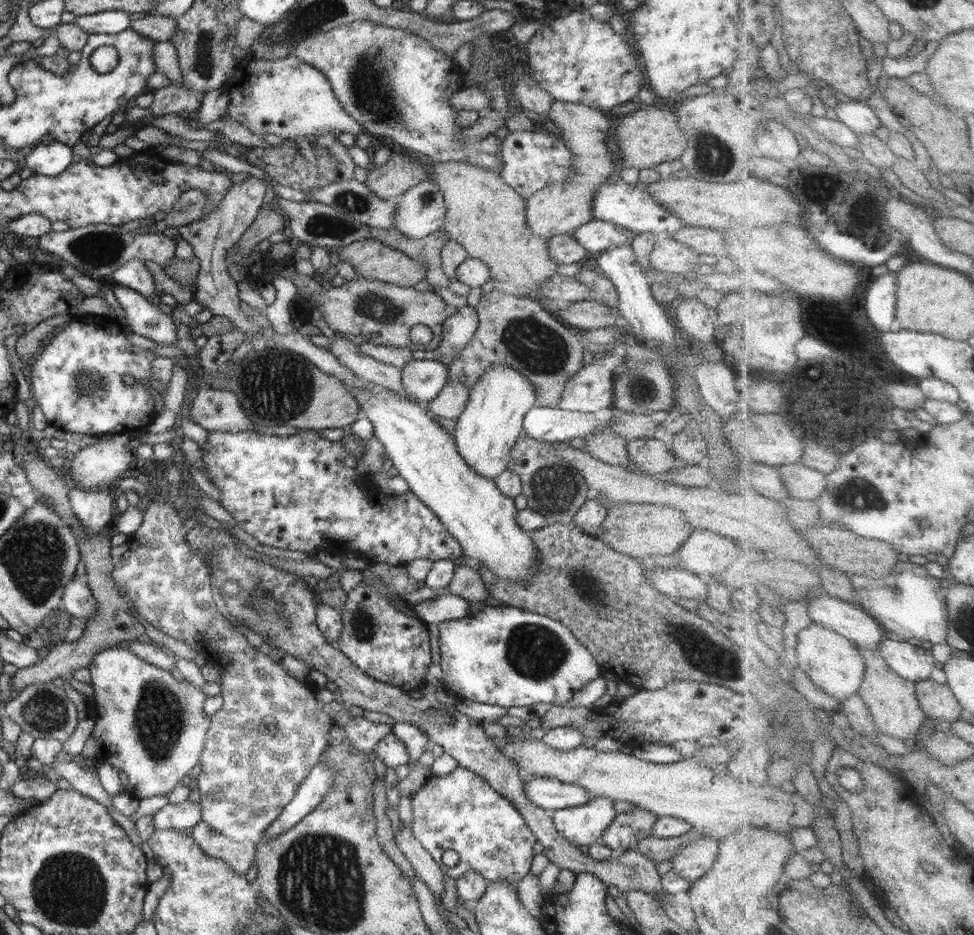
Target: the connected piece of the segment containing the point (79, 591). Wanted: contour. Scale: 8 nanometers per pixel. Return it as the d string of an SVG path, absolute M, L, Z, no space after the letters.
M73 578L64 587L60 609L71 616L86 620L95 615L97 602L88 585Z

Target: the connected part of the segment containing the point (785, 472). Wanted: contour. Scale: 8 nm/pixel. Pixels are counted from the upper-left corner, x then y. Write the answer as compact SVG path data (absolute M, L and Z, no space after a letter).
M803 463L778 468L794 499L815 500L828 488L828 476Z

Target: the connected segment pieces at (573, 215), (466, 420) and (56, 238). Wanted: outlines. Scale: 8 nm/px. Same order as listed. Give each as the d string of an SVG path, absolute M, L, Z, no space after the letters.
M555 100L547 116L560 128L563 143L575 154L573 174L566 182L550 184L535 192L526 201L526 220L531 232L534 236L549 238L560 234L572 234L574 229L594 219L592 205L595 192L600 183L605 183L612 173L616 173L616 155L612 158L612 150L608 150L608 130L612 127L612 122L608 116L600 112L600 109Z
M495 364L470 389L468 405L457 419L453 438L468 467L482 478L496 479L507 470L510 452L518 441L528 410L537 407L536 390L509 364Z
M89 224L82 228L68 231L50 231L39 237L38 248L40 251L49 253L59 261L65 261L71 265L86 270L90 276L111 276L112 271L126 264L129 260L138 259L143 262L152 260L159 265L167 267L175 257L179 242L163 233L136 233L126 232L121 226L113 224Z

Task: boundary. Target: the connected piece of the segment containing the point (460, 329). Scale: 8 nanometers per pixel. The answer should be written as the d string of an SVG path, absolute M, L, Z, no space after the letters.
M464 305L442 324L442 340L435 348L439 361L448 366L453 354L460 352L474 338L479 325L479 314L474 307Z

